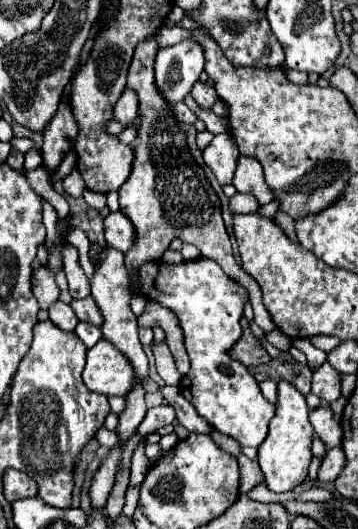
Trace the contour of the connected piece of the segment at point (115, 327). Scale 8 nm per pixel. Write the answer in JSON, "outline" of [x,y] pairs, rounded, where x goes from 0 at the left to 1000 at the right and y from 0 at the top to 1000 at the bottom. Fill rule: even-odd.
{"outline":[[[304,471],[304,486],[293,486],[293,509],[265,509],[265,524],[254,531],[254,558],[293,599],[293,611],[282,618],[288,637],[299,645],[310,645],[327,660],[338,660],[338,667],[360,679],[360,686],[388,716],[411,716],[416,713],[416,686],[411,686],[411,671],[405,671],[394,645],[388,645],[388,633],[383,633],[383,599],[372,595],[372,588],[360,580],[372,554],[360,546],[355,509],[344,501],[344,478]]]}

